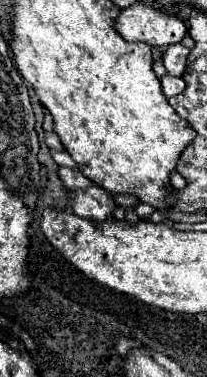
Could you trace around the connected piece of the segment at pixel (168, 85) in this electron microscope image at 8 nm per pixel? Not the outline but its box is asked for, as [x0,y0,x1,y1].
[161,75,185,97]

